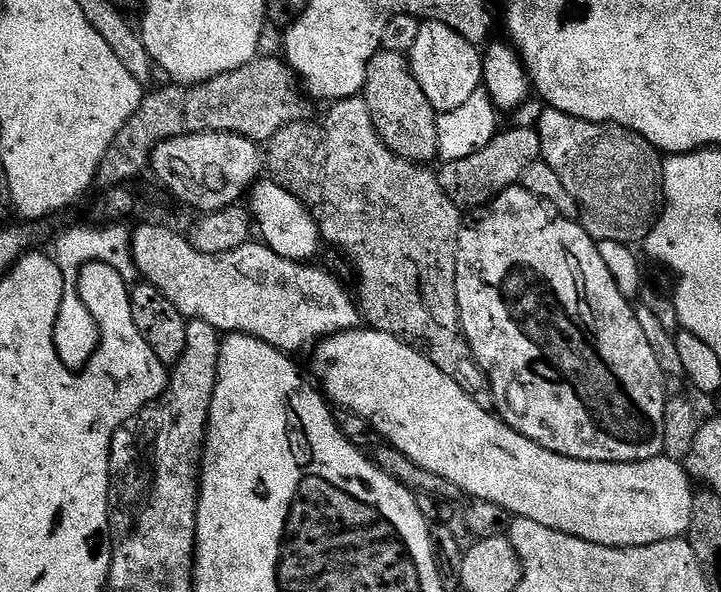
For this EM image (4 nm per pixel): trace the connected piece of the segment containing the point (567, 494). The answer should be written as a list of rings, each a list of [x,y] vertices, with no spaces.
[[[357,326],[351,332],[339,332],[337,336],[327,337],[315,345],[316,352],[316,376],[319,387],[322,389],[325,397],[337,409],[347,410],[366,418],[376,429],[381,437],[384,436],[391,447],[396,448],[406,458],[410,458],[418,466],[430,470],[430,474],[438,474],[446,478],[454,486],[458,486],[465,497],[473,501],[485,500],[494,506],[502,506],[513,517],[538,522],[538,526],[550,526],[550,530],[558,530],[562,534],[570,534],[574,538],[582,538],[586,542],[594,542],[598,546],[607,548],[637,548],[638,546],[650,546],[654,542],[666,542],[667,540],[681,539],[687,533],[690,526],[690,514],[694,510],[694,481],[688,474],[688,469],[679,460],[672,460],[669,456],[663,454],[650,458],[649,460],[635,460],[629,464],[619,464],[618,462],[586,462],[578,458],[566,458],[562,454],[554,454],[538,442],[530,442],[522,434],[518,434],[509,424],[504,423],[499,415],[493,414],[485,408],[485,405],[478,403],[474,396],[466,394],[454,378],[442,374],[434,362],[430,362],[424,353],[418,348],[411,348],[408,344],[403,344],[397,336],[392,336],[388,332],[377,332],[375,328],[367,326]]]

